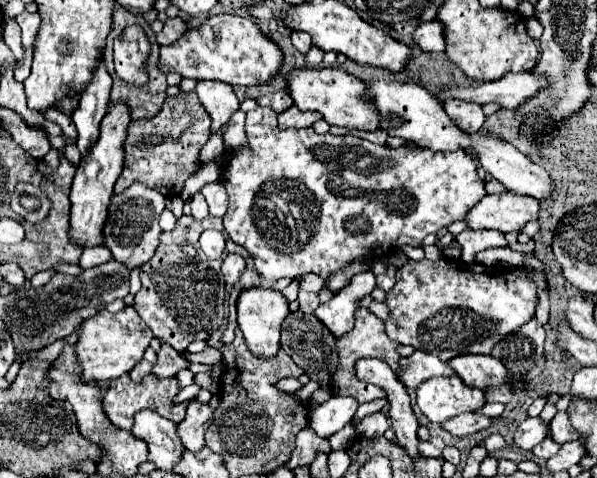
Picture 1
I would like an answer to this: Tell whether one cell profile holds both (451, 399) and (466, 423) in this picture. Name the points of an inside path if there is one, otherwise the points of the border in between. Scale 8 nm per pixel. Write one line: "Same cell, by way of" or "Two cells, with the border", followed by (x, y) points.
Two cells, with the border (440, 425), (442, 422), (445, 422), (450, 418), (454, 418), (454, 416), (459, 416), (460, 414), (468, 412), (475, 412)

